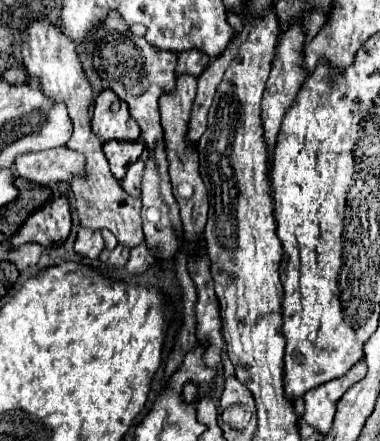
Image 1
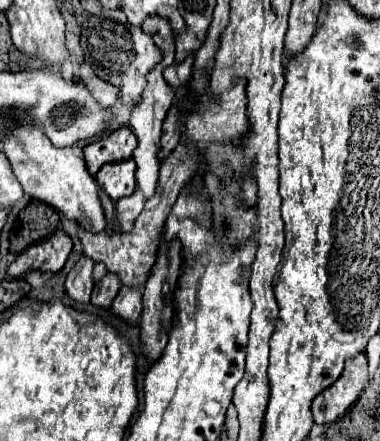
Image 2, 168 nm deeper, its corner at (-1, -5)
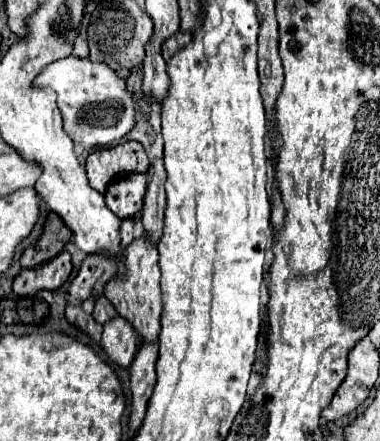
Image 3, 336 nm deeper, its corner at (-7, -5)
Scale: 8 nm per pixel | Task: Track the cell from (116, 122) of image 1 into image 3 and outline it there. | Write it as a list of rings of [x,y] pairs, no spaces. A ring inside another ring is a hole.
[[[125,141],[117,147],[99,149],[87,157],[87,177],[91,187],[99,193],[105,193],[107,185],[115,179],[131,173],[147,173],[149,167],[149,157],[137,141]]]

